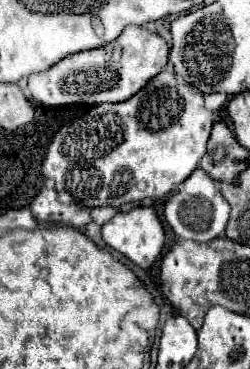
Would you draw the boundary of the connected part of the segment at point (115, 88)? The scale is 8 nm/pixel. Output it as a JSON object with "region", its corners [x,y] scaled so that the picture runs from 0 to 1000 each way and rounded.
{"region":[[[516,70],[500,87],[380,136],[308,141],[228,168],[180,195],[116,206],[124,266],[180,287],[260,287],[260,282],[420,282],[420,276],[500,276],[540,249],[556,249],[612,206],[628,206],[668,179],[676,125],[628,92],[564,70]]]}

